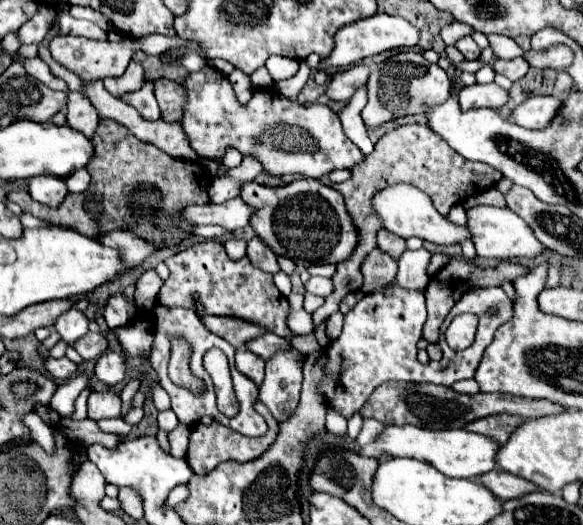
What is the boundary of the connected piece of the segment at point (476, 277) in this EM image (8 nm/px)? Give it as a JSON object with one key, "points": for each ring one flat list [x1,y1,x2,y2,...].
{"points":[[451,259,434,277,430,278,428,287,424,291,426,305,428,305,428,319,424,323,422,337,430,345,434,345,438,341,438,327,442,325,442,321,448,315,448,311,452,309,452,305,456,305,456,301,466,291,476,289,476,287,500,287,502,281,514,281,516,277,520,277,524,273,530,273,530,269,528,267,522,267,522,265,516,265,516,263,508,263,508,261,500,261,496,267,476,267,476,265,472,265,470,261,465,259]]}

